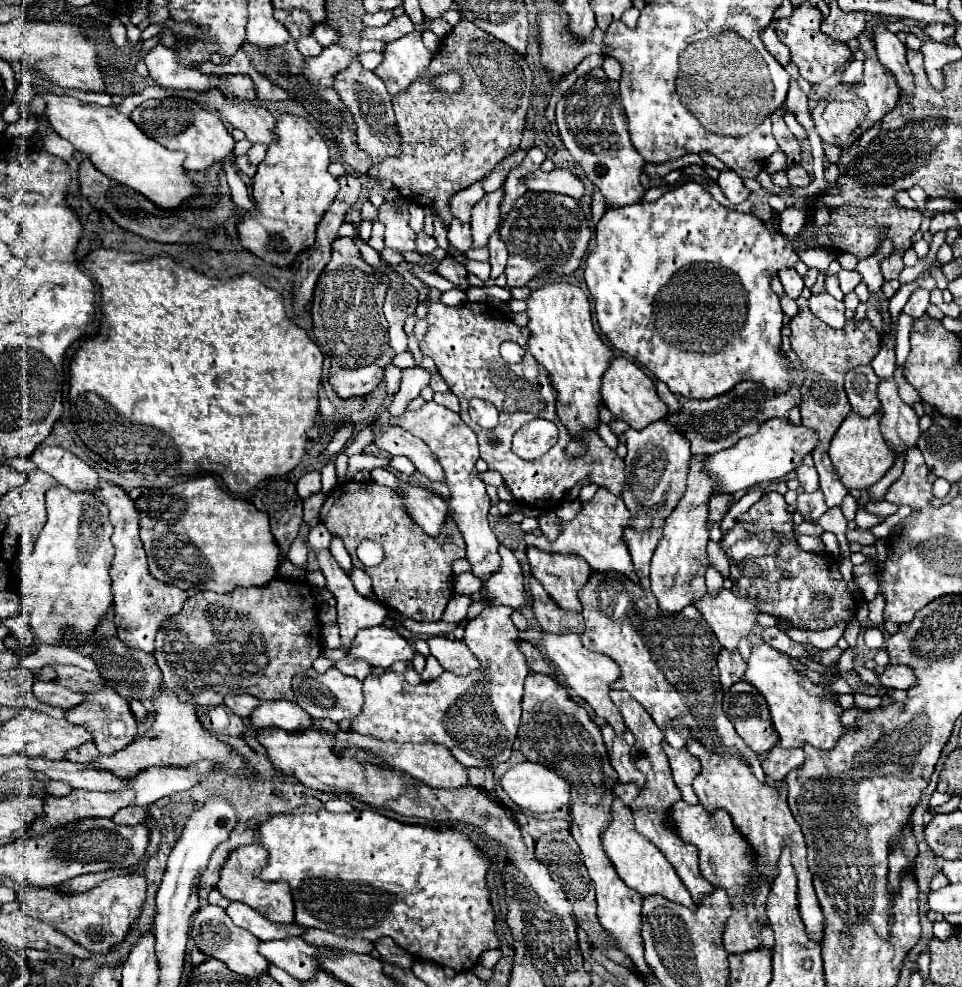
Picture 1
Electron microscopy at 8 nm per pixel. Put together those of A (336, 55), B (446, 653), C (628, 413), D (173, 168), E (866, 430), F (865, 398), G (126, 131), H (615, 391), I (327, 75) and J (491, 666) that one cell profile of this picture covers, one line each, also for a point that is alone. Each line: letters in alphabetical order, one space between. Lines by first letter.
A I
B
C H
D G
E
F
J

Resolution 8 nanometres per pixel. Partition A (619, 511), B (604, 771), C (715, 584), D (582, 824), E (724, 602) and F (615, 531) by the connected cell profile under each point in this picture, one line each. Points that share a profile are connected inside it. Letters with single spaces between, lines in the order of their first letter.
A F
B D
C
E

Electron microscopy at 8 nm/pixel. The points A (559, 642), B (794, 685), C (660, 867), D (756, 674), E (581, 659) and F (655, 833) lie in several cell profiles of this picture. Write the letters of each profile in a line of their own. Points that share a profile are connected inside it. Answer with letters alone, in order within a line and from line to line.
A E
B D
C
F

